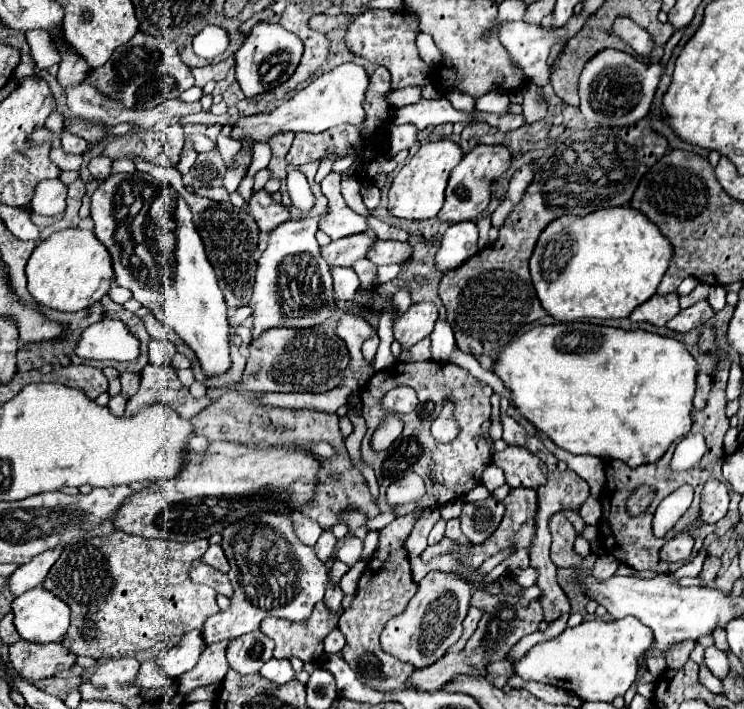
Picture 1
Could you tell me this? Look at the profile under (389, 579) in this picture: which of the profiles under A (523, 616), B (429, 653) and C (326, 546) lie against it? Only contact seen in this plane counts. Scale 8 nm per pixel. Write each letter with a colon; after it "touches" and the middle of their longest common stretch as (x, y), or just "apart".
A: touches (409, 677)
B: touches (384, 627)
C: apart

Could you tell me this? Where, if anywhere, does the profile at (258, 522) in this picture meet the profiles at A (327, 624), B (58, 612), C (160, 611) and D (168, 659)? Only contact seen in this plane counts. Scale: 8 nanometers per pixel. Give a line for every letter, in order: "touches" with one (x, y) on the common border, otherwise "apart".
A: touches (288, 619)
B: apart
C: touches (208, 617)
D: touches (202, 637)

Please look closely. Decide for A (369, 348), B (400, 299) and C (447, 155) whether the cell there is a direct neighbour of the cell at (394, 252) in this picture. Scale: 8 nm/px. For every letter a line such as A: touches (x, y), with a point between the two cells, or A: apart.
A: apart
B: apart
C: apart

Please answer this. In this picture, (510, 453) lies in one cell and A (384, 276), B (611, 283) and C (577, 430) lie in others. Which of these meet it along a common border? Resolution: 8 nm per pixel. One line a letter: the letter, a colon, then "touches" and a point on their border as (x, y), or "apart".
A: apart
B: apart
C: apart

